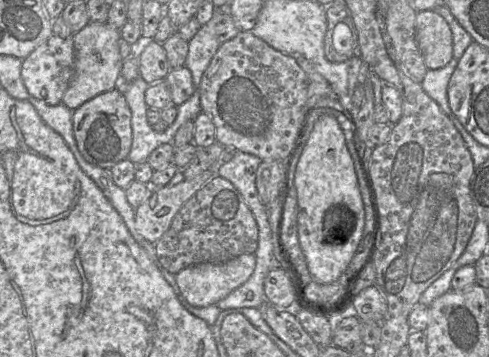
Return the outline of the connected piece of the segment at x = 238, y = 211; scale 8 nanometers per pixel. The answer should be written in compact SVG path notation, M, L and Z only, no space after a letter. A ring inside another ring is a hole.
M215 175L177 212L168 230L154 244L160 266L175 275L184 268L201 263L222 263L242 254L254 254L258 246L258 227L241 193L227 179Z

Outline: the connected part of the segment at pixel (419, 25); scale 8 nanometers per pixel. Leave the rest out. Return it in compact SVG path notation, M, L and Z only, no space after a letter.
M434 10L416 16L416 41L427 69L446 66L453 57L453 38L447 21Z

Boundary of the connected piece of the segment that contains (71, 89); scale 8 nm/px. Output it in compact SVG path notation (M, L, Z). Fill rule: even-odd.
M90 22L72 35L75 49L75 74L64 93L62 104L75 110L95 96L118 87L124 61L119 51L120 33L120 29L114 28L108 22Z

